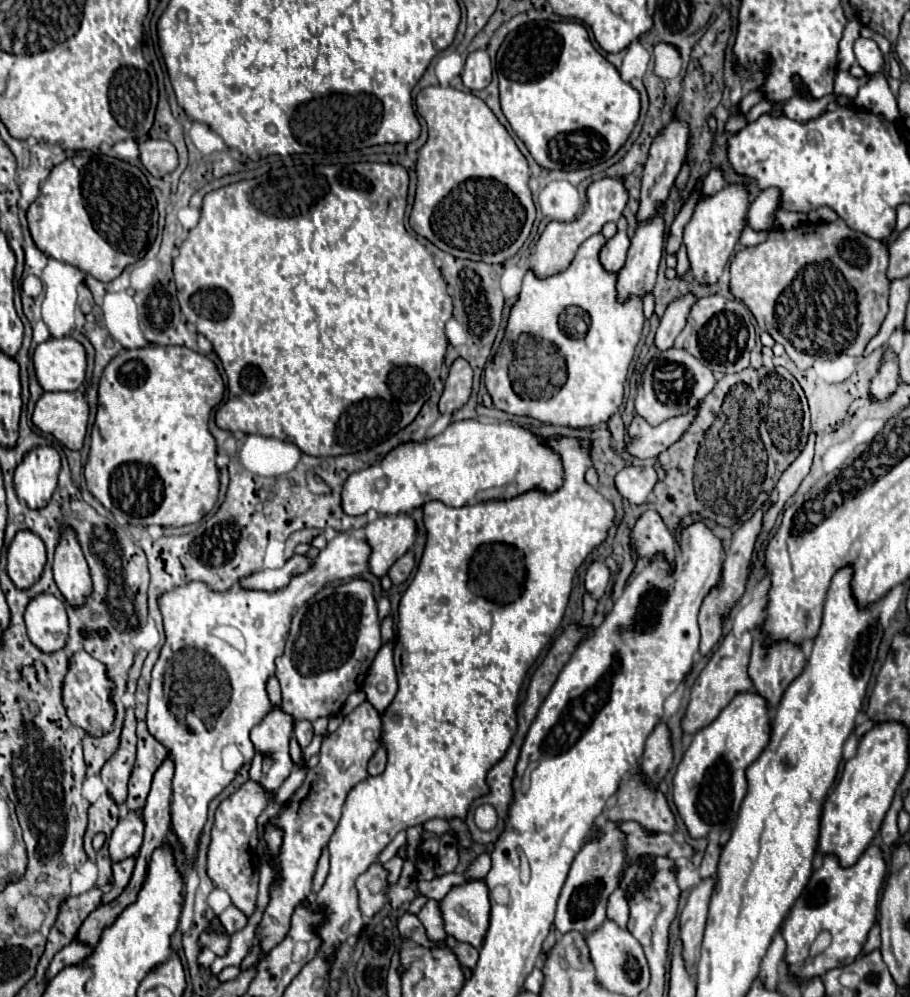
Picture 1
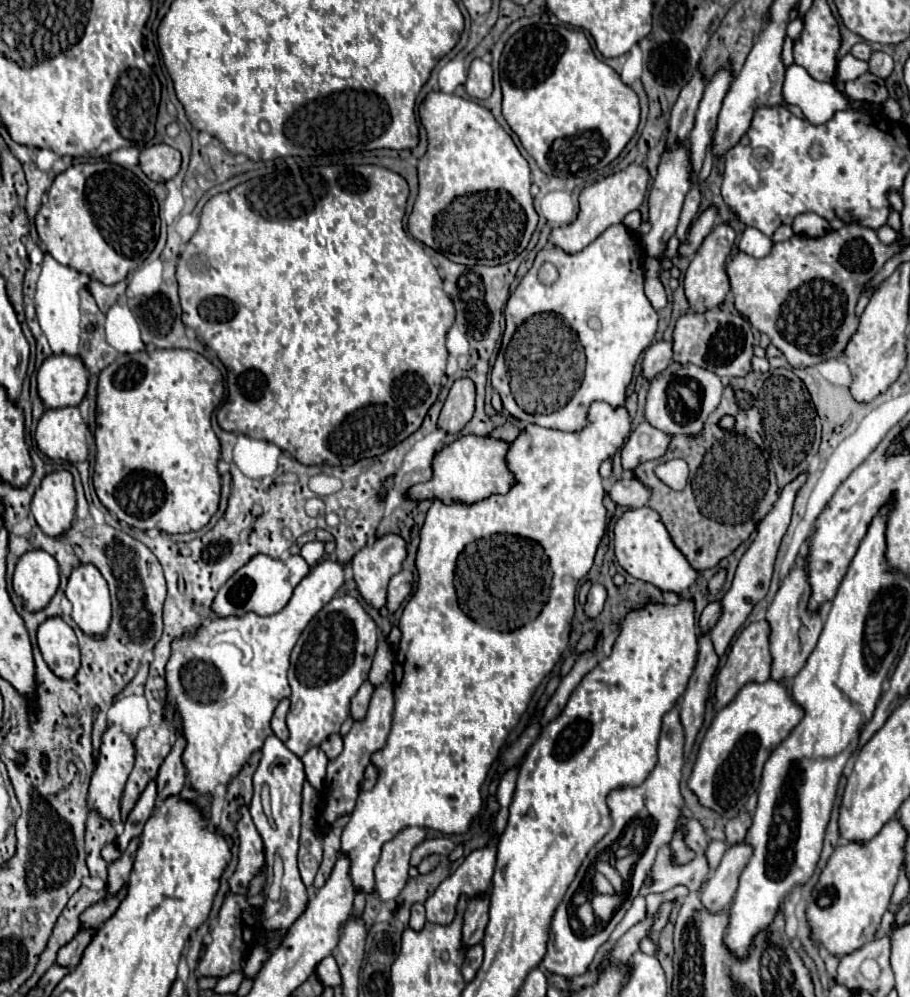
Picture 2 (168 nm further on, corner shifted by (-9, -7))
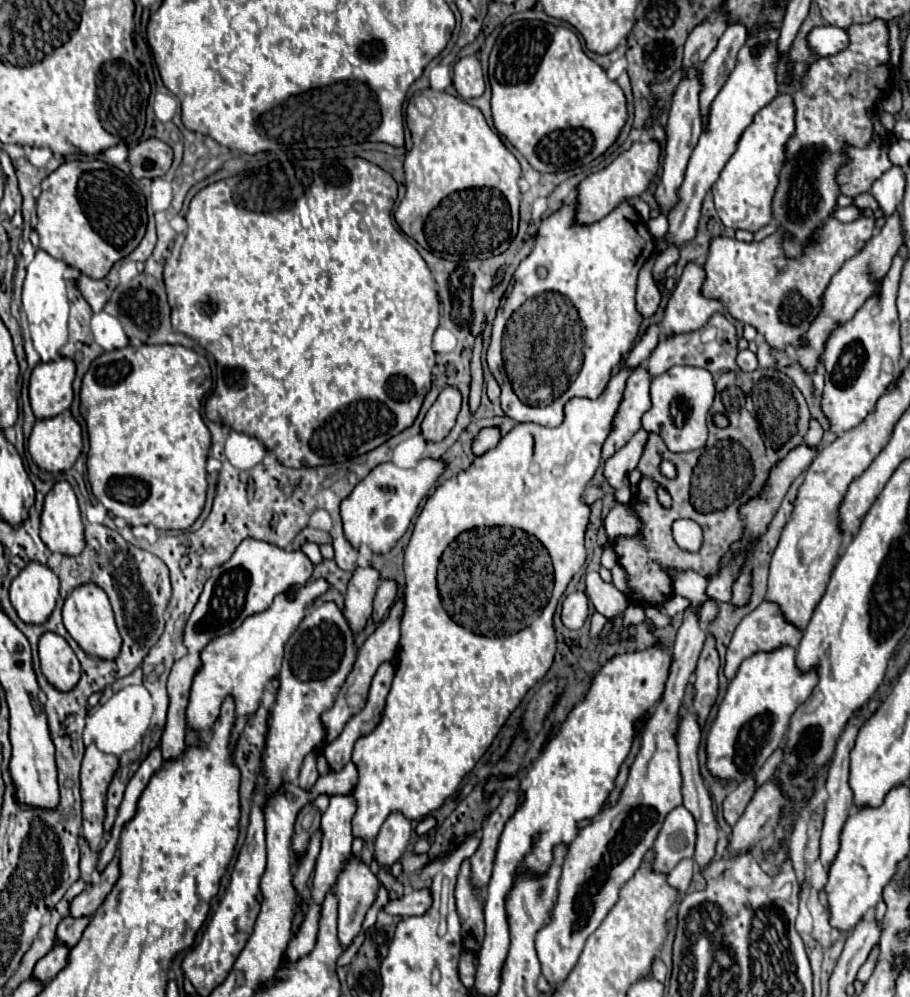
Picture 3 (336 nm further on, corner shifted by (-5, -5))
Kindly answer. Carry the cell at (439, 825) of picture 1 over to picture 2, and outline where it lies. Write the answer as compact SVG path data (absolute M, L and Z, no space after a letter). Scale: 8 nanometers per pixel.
M405 827L395 835L395 839L387 841L381 849L381 857L375 865L375 887L381 895L381 901L387 903L397 899L401 889L405 887L409 875L409 855L411 851L425 839L425 829L421 827Z

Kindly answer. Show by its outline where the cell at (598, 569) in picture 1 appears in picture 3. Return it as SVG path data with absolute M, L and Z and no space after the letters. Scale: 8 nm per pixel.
M575 591L563 601L561 619L569 629L581 629L589 617L589 597L585 591Z

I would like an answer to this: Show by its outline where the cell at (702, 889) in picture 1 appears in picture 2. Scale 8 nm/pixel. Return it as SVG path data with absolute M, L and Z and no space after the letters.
M745 839L727 847L715 875L701 887L701 901L709 911L719 911L733 903L739 875L747 859L751 859L751 847L747 847Z

